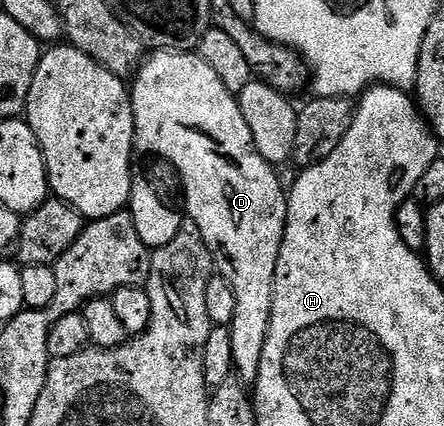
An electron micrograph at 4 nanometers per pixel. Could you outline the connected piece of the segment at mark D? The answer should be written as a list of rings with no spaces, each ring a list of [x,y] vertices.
[[[210,28],[203,36],[199,53],[159,50],[150,55],[140,63],[136,71],[137,79],[135,74],[131,82],[130,98],[135,120],[133,145],[138,151],[146,150],[149,154],[166,158],[181,173],[188,221],[199,228],[213,257],[216,273],[222,274],[235,292],[235,320],[229,325],[233,369],[241,382],[253,384],[257,381],[263,344],[269,335],[275,268],[279,264],[289,203],[286,187],[281,187],[273,171],[276,169],[263,160],[263,156],[259,156],[251,128],[247,128],[247,120],[243,120],[243,112],[235,97],[243,92],[243,88],[247,88],[249,82],[254,81],[255,75],[231,36],[216,28]]]

